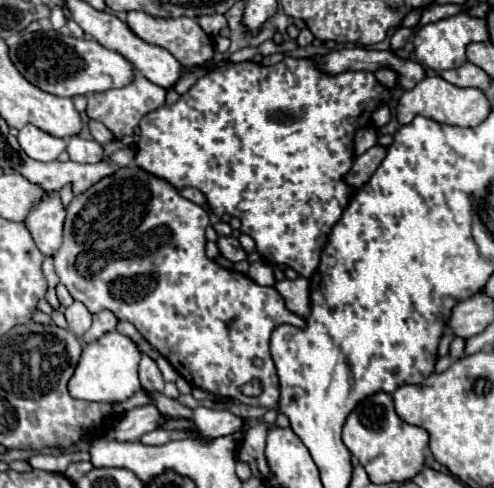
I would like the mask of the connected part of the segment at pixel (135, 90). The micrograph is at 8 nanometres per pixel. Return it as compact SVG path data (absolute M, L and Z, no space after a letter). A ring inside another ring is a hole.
M137 76L123 88L113 88L107 92L97 92L97 94L87 94L87 116L103 122L107 130L115 136L115 140L121 140L123 136L131 136L135 126L141 122L141 118L151 112L161 108L165 102L165 90L161 86L151 84L149 80L139 80Z

